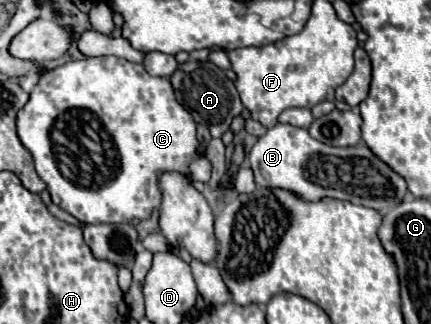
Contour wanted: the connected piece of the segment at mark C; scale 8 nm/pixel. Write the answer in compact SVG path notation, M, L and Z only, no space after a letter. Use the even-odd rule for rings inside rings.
M98 56L98 58L84 58L84 60L74 60L74 62L66 62L62 66L56 66L52 70L46 70L40 74L38 84L34 86L34 90L30 92L30 100L26 102L24 108L20 108L18 118L16 118L16 130L18 130L18 138L24 144L24 148L32 154L34 164L36 164L36 172L38 176L46 182L48 192L52 196L52 202L56 206L60 206L62 210L70 212L74 218L78 218L82 224L96 224L96 222L132 222L132 220L146 220L150 218L150 214L160 206L162 202L162 190L158 186L158 180L162 174L166 172L180 172L180 174L188 174L188 166L190 162L198 156L200 150L200 142L196 138L196 122L192 118L192 114L188 114L188 110L184 110L184 106L180 106L176 102L172 84L168 78L158 78L158 76L150 76L142 64L134 64L116 56Z

